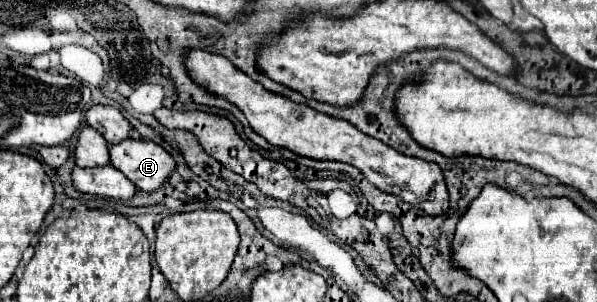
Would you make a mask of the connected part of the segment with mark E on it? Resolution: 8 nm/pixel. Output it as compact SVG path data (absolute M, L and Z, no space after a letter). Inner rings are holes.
M123 140L109 148L111 166L121 170L139 190L159 192L175 172L173 156L149 140Z

